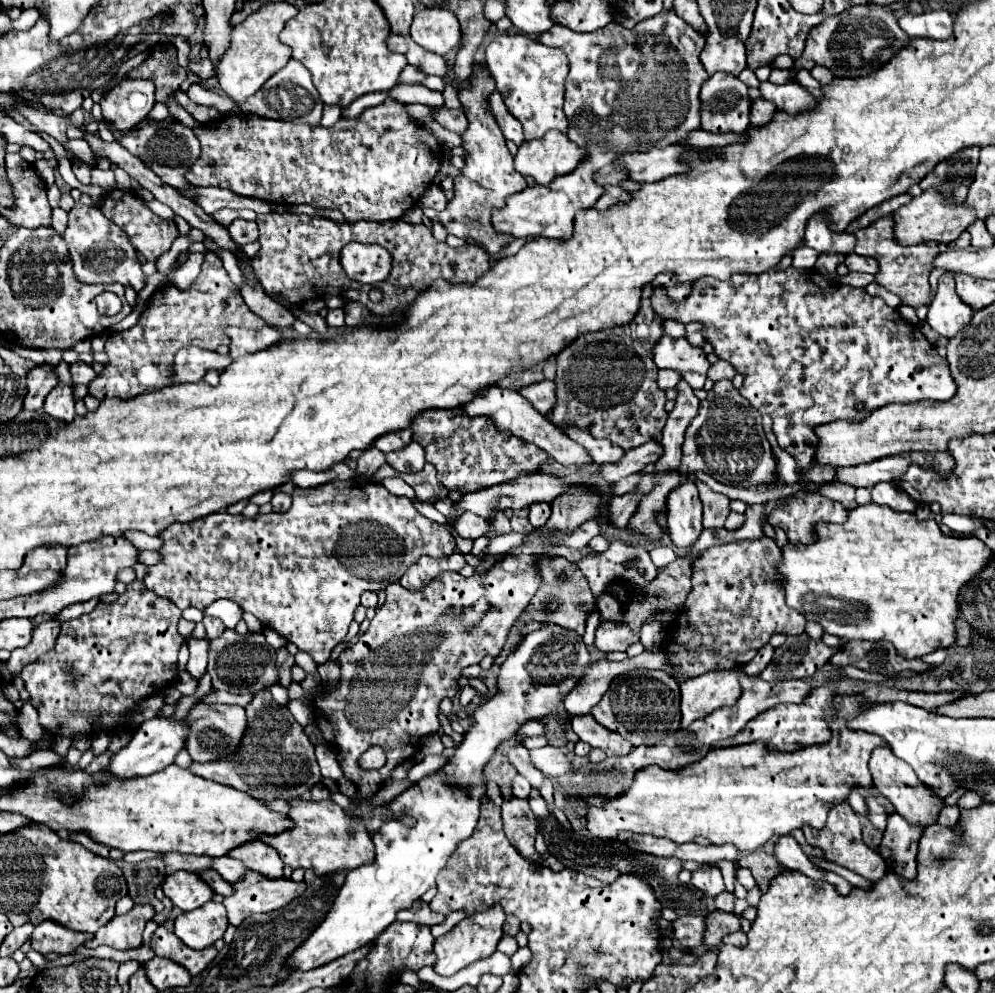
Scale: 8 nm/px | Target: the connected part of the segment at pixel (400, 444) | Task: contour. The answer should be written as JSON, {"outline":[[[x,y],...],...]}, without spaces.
{"outline":[[[403,430],[403,434],[385,434],[383,438],[379,438],[379,442],[375,442],[375,448],[381,452],[395,452],[407,446],[407,442],[411,444],[413,440],[413,432],[411,430]]]}

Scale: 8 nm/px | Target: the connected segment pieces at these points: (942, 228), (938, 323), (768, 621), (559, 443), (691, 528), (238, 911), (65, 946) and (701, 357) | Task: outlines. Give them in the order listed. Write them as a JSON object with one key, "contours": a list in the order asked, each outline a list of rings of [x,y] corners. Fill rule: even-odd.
{"contours":[[[[925,190],[921,196],[913,198],[909,204],[895,210],[891,218],[893,218],[895,240],[901,246],[913,246],[913,244],[929,242],[929,240],[949,244],[949,242],[955,242],[959,234],[975,222],[975,218],[971,218],[971,210],[967,210],[965,204],[959,206],[955,202],[943,202],[943,198],[935,194],[935,190]]],[[[943,274],[939,280],[937,296],[929,306],[927,324],[935,332],[951,338],[959,330],[963,330],[963,326],[967,326],[967,322],[971,320],[971,314],[973,314],[973,310],[967,310],[967,306],[963,306],[963,300],[957,298],[957,294],[955,294],[953,276]]],[[[773,538],[731,542],[705,550],[693,566],[691,592],[677,616],[677,630],[667,634],[663,648],[679,680],[711,670],[743,666],[773,634],[803,634],[807,620],[785,604],[781,582],[775,578],[779,546]]],[[[493,386],[491,390],[485,390],[483,394],[479,394],[479,398],[475,398],[473,402],[463,406],[463,414],[465,416],[489,416],[495,422],[495,426],[499,426],[499,430],[511,430],[511,434],[519,434],[519,438],[537,444],[563,466],[583,466],[583,464],[593,462],[593,458],[587,454],[587,450],[583,446],[579,446],[577,442],[571,442],[571,438],[567,438],[557,426],[553,426],[551,420],[547,420],[543,414],[539,414],[515,390]]],[[[685,480],[683,486],[679,486],[679,490],[675,490],[667,500],[667,528],[671,542],[679,548],[693,546],[703,532],[697,486],[691,480]]],[[[251,870],[243,876],[243,880],[231,886],[233,886],[233,894],[223,898],[231,926],[239,926],[251,914],[273,912],[277,908],[283,908],[285,904],[289,904],[289,900],[297,898],[297,890],[299,894],[305,892],[305,882],[295,884],[285,878],[267,880],[267,878],[259,878],[259,874]]],[[[41,922],[35,926],[31,936],[31,948],[39,954],[73,954],[73,950],[87,940],[91,940],[93,934],[75,934],[75,930],[63,930],[63,926],[55,926],[53,922]]],[[[663,336],[655,348],[655,364],[659,368],[671,368],[681,374],[693,370],[699,374],[707,374],[711,362],[707,360],[707,354],[703,348],[695,348],[687,342],[687,338],[673,338],[673,336]]]]}

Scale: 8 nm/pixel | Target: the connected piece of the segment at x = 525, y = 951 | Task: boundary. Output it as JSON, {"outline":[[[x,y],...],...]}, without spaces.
{"outline":[[[519,947],[517,952],[511,957],[512,967],[515,973],[518,973],[524,966],[526,966],[532,958],[532,953],[529,948]]]}

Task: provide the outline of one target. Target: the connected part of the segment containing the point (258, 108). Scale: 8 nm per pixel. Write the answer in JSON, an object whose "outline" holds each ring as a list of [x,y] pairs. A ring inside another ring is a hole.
{"outline":[[[289,60],[285,68],[281,68],[277,74],[273,74],[267,80],[267,86],[263,86],[263,90],[259,90],[259,94],[247,98],[245,102],[239,104],[239,108],[243,112],[251,112],[251,114],[259,114],[263,118],[273,118],[273,120],[295,120],[295,118],[303,118],[303,122],[311,124],[311,126],[319,126],[321,116],[323,116],[323,104],[319,100],[319,94],[311,82],[309,72],[305,74],[305,66],[299,64],[297,60]],[[303,72],[303,74],[299,74]],[[303,90],[303,94],[307,94],[303,100],[299,100],[299,92]]]}

